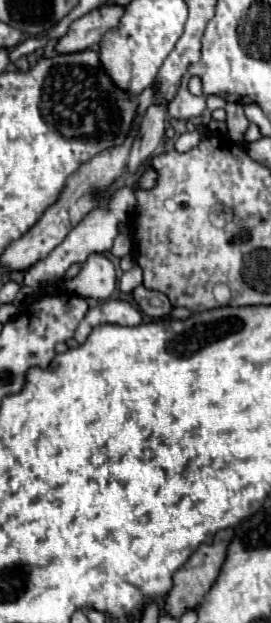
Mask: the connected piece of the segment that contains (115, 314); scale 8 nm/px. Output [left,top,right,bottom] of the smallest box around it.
[76,300,142,344]

